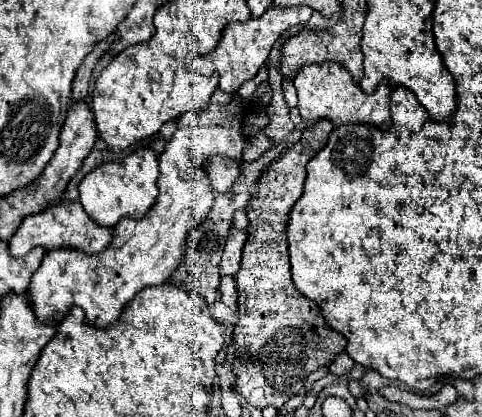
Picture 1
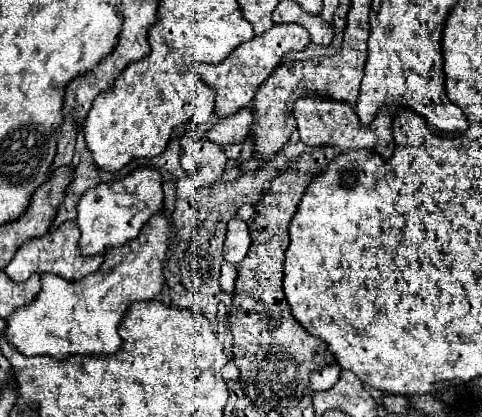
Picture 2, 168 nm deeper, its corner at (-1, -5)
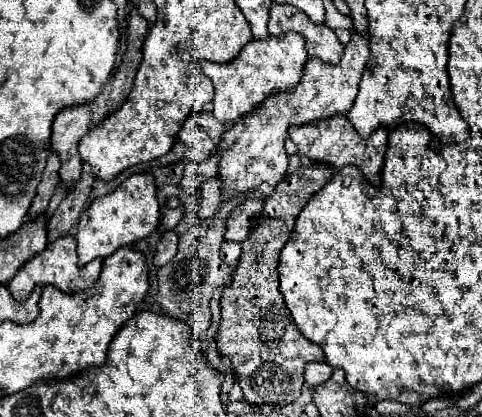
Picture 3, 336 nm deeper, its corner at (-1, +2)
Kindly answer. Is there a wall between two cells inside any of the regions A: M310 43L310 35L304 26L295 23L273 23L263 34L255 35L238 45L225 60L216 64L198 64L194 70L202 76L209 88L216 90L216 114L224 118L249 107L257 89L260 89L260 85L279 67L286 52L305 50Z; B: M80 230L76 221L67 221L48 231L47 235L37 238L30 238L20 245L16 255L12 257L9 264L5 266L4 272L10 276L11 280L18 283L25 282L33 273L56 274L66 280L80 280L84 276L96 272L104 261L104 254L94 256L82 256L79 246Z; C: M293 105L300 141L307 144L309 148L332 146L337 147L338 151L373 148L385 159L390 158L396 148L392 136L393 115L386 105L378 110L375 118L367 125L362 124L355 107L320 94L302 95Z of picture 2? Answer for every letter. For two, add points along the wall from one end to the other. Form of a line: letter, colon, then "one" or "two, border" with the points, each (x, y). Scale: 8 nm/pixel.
A: one
B: one
C: one

